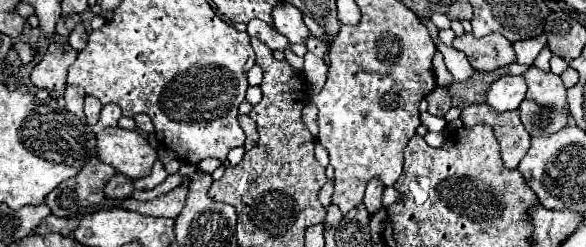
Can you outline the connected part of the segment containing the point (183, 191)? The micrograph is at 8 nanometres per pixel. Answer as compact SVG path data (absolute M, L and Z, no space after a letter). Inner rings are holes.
M179 186L179 188L175 188L175 190L171 190L163 196L157 196L149 202L141 202L141 200L135 200L135 198L125 198L125 200L119 200L115 206L125 208L125 210L135 210L135 212L145 214L145 216L175 218L183 210L185 196L187 196L187 188Z

